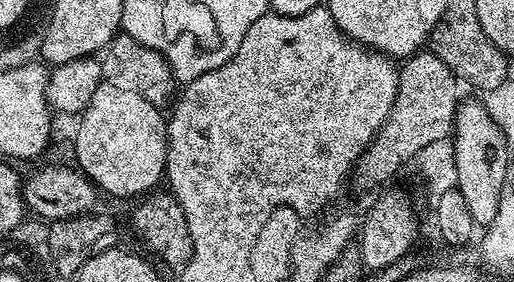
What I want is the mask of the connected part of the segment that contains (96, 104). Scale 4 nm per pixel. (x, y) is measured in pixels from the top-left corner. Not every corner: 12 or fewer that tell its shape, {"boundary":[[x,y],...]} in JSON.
{"boundary":[[102,83],[77,124],[76,167],[140,198],[165,176],[162,109]]}

